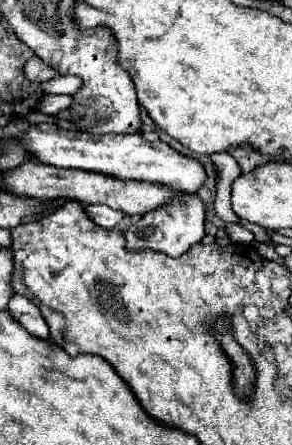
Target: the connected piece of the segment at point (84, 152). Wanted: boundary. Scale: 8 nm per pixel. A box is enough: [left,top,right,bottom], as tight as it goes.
[23,124,207,194]

